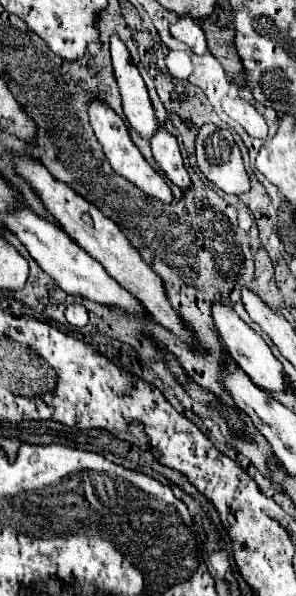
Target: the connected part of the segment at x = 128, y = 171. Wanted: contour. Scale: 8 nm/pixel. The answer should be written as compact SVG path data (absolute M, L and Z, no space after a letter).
M91 100L89 106L87 106L87 112L89 112L91 128L93 128L95 136L97 136L97 140L101 142L101 146L105 150L105 156L107 156L109 164L113 166L113 170L117 174L121 174L123 178L127 178L129 182L133 182L135 186L139 186L145 194L149 194L153 198L159 198L161 202L171 202L173 200L173 194L171 194L169 184L163 180L163 176L159 172L155 172L151 168L151 164L143 158L143 154L139 152L139 148L133 144L133 140L129 138L129 130L125 126L125 122L121 120L121 116L117 116L113 112L113 108L107 106L101 100Z

